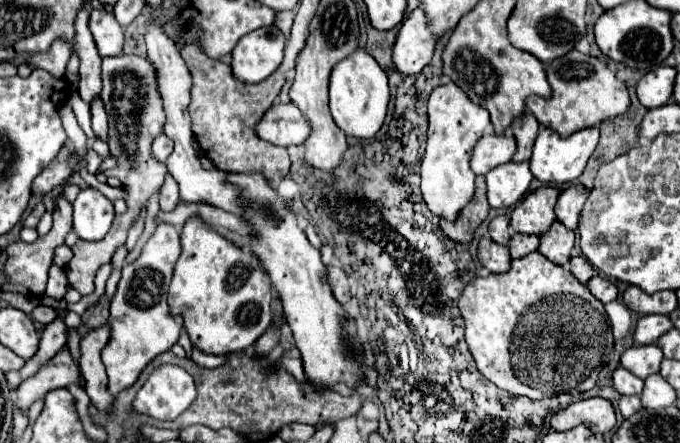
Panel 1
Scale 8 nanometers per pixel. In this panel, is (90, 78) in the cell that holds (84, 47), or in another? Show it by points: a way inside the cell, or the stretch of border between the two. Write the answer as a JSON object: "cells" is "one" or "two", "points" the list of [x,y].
{"cells":"one","points":[[95,63]]}

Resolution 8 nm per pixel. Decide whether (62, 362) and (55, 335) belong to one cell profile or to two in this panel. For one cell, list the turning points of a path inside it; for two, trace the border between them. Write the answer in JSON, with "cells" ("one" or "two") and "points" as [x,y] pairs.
{"cells":"two","points":[[14,394],[23,384],[23,381],[35,375],[41,367],[44,367],[66,346]]}

